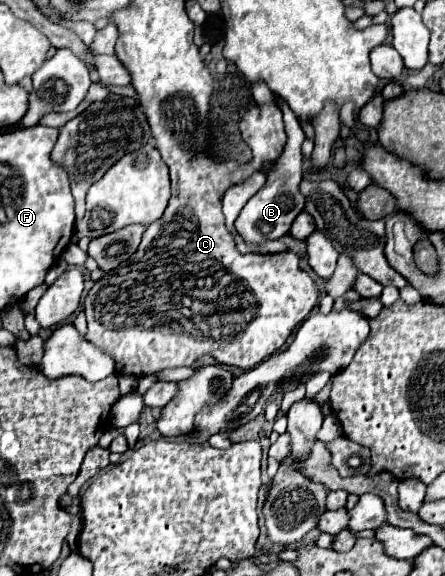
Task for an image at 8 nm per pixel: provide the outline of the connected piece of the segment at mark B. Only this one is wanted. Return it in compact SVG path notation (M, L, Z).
M277 97L275 99L277 105L283 111L283 121L285 121L285 131L287 131L287 147L281 155L281 159L277 161L277 171L267 175L265 185L247 201L247 205L241 209L235 227L237 233L247 241L247 243L265 243L265 241L273 241L273 239L281 239L283 235L287 235L291 223L295 221L295 217L303 211L305 199L299 191L299 183L303 179L303 155L301 155L301 143L305 141L305 133L295 117L295 113L291 111L291 107Z

